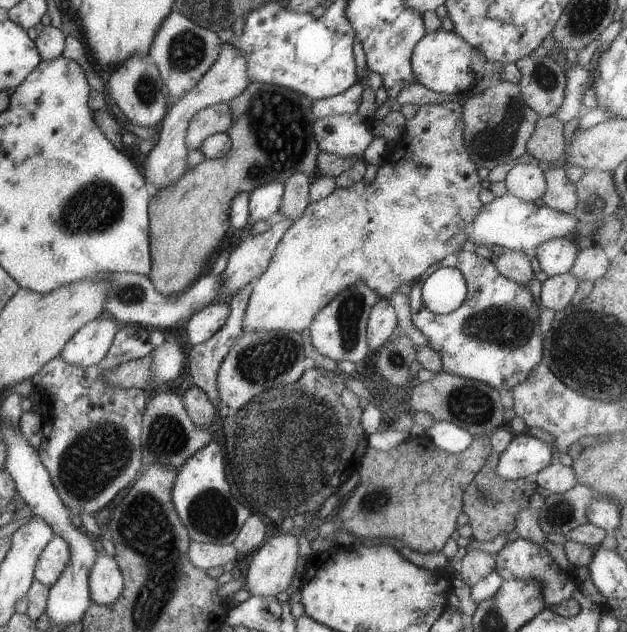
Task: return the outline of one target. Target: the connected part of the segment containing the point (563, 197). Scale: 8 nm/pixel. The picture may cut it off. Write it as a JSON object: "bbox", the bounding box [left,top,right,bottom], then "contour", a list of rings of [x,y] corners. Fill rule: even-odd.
{"bbox":[541,166,577,213],"contour":[[[549,166],[544,170],[546,182],[541,200],[545,206],[563,213],[573,213],[577,206],[577,195],[574,183],[565,175],[561,166]]]}

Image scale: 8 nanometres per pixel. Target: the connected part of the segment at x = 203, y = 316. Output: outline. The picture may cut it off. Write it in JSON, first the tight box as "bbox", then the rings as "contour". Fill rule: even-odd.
{"bbox":[185,304,229,345],"contour":[[[210,304],[196,312],[185,326],[185,338],[191,345],[201,344],[212,337],[227,320],[229,304]]]}

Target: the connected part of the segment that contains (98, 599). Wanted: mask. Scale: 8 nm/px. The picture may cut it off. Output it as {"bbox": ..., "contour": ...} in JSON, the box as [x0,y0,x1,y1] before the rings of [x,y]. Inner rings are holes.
{"bbox":[88,552,123,606],"contour":[[[98,552],[95,564],[89,570],[88,589],[90,602],[111,606],[123,588],[122,574],[114,556]]]}

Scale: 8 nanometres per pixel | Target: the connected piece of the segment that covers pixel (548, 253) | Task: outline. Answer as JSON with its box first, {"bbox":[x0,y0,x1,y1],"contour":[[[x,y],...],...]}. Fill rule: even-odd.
{"bbox":[534,237,578,276],"contour":[[[564,237],[546,239],[535,246],[534,250],[540,270],[548,276],[567,273],[578,253],[576,243]]]}

